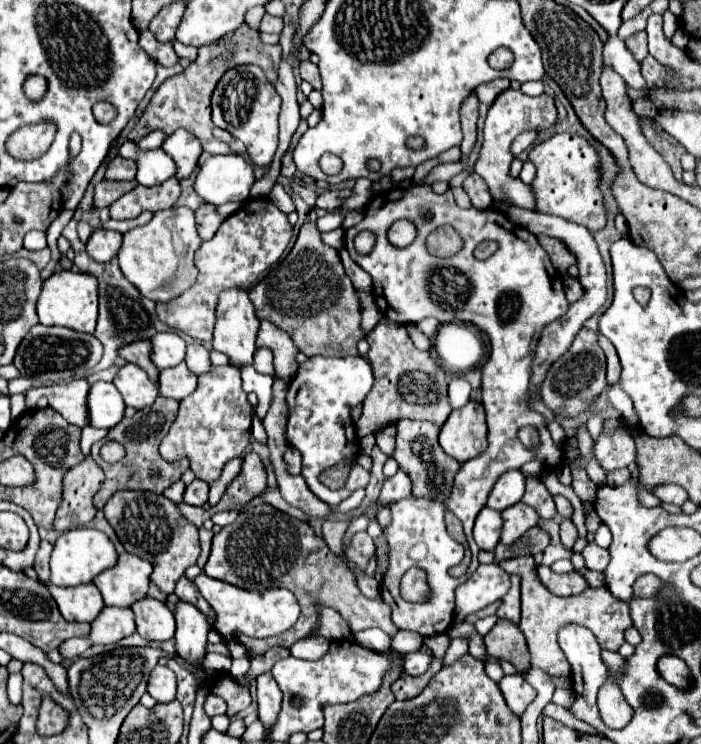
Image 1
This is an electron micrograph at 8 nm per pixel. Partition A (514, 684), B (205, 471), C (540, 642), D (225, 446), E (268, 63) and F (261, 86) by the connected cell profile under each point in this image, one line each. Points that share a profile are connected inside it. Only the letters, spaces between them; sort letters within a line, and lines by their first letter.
A
B D
C
E
F

